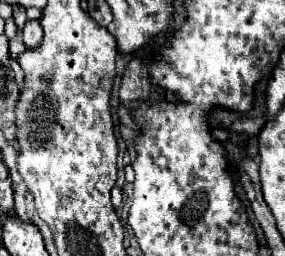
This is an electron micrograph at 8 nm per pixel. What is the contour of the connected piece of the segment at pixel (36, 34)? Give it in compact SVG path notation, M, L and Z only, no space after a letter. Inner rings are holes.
M31 20L25 24L23 28L23 40L25 40L25 46L31 50L35 46L39 46L39 42L43 42L43 30L39 26L37 20Z

